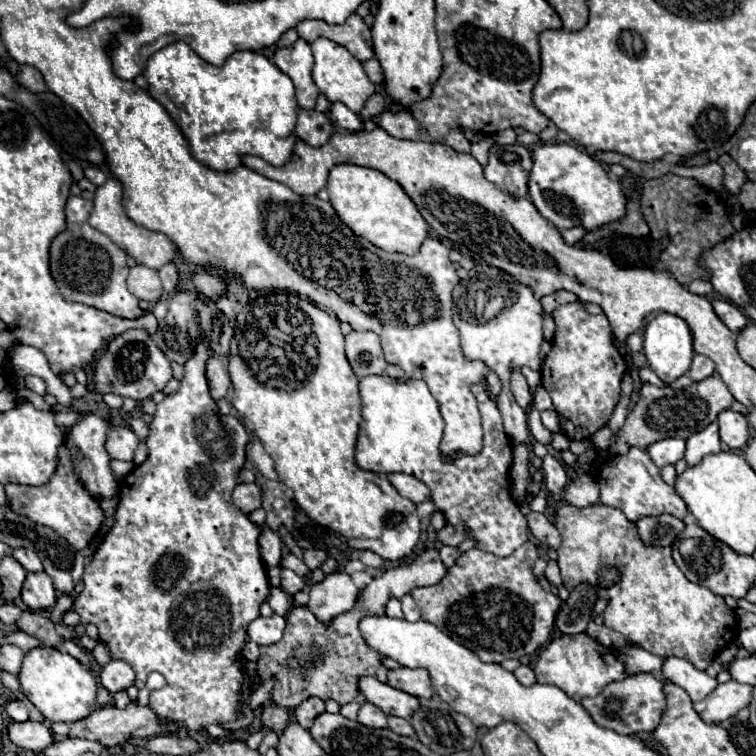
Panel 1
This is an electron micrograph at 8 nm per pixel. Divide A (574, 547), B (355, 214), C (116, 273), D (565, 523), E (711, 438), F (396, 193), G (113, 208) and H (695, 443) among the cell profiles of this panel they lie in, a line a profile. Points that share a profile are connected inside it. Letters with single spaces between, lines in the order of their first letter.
A D
B F
C
E H
G

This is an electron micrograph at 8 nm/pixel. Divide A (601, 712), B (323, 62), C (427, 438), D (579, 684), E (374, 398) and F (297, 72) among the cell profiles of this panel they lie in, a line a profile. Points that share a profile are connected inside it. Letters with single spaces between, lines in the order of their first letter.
A
B
C E
D
F

